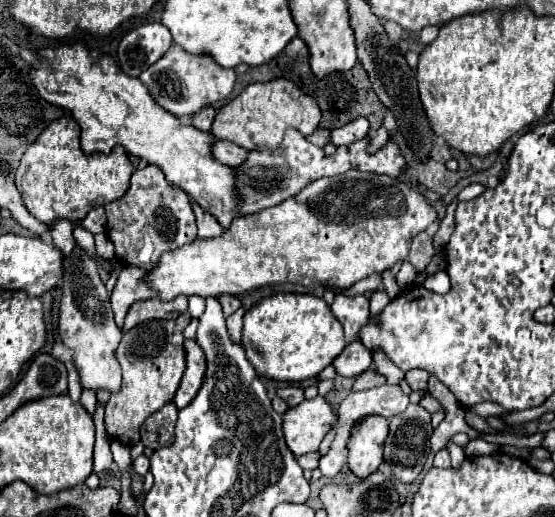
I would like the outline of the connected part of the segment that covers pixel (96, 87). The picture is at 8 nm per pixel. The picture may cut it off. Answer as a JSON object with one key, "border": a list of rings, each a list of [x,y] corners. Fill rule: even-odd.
{"border":[[[81,42],[45,48],[41,50],[41,66],[31,68],[31,78],[47,102],[71,110],[81,126],[81,148],[85,152],[107,154],[119,144],[129,154],[159,166],[171,186],[185,190],[201,208],[207,208],[223,228],[239,214],[235,212],[237,194],[233,172],[211,158],[213,136],[181,124],[177,116],[159,108],[149,96],[147,86],[139,78],[127,78],[111,58],[101,58],[95,64]]]}

